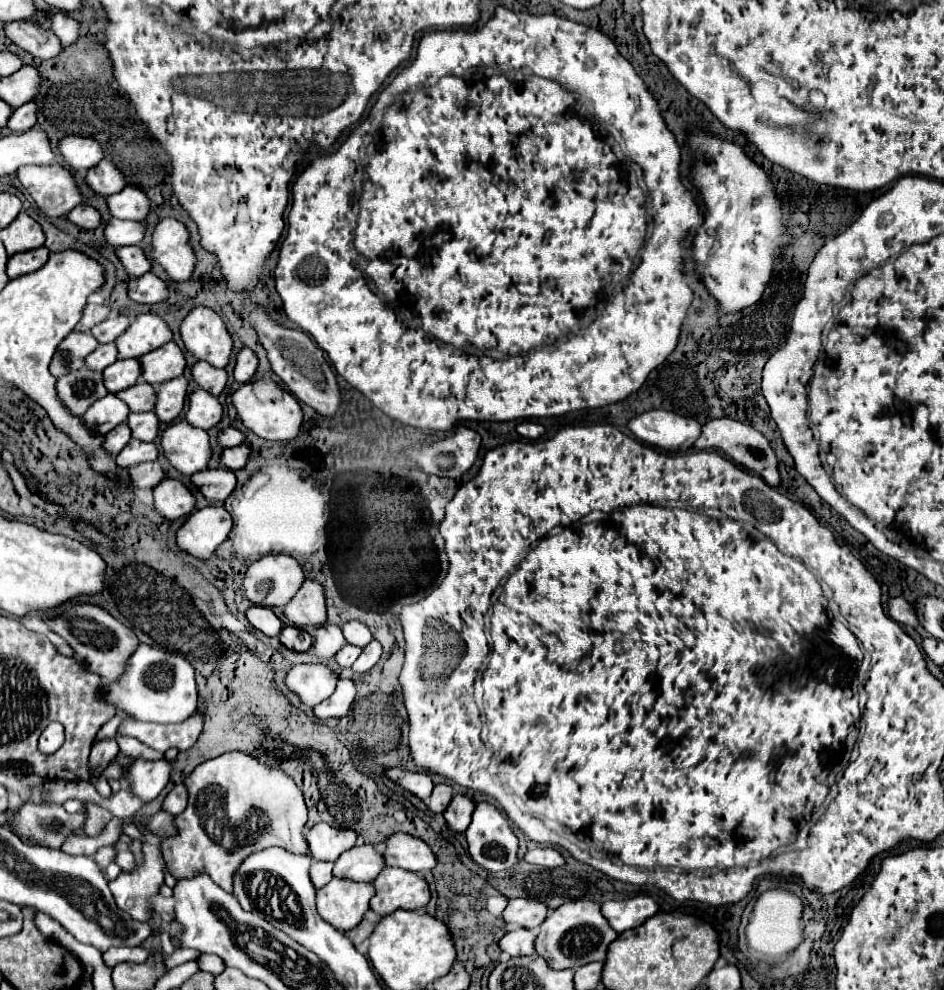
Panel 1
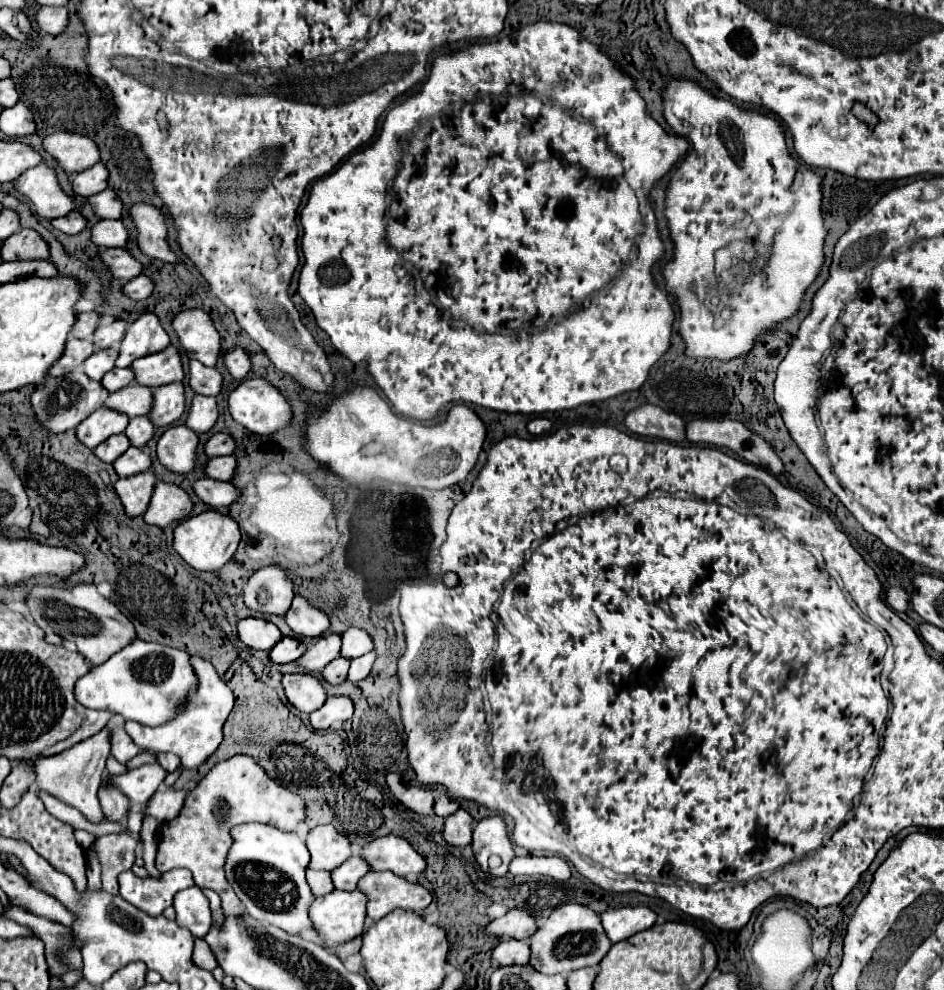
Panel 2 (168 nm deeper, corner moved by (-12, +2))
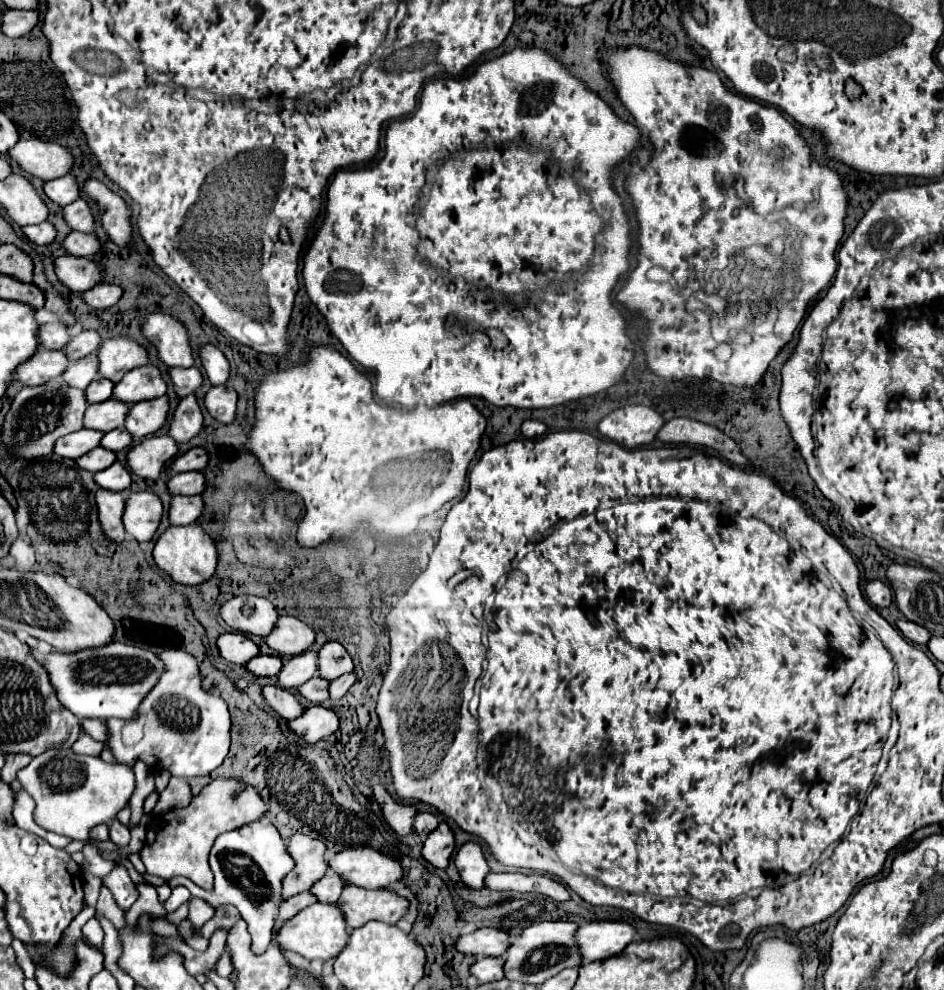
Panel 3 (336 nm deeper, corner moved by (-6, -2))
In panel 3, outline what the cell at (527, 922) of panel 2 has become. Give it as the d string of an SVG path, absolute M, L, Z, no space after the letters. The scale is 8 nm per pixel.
M487 927L459 937L455 947L463 955L503 957L503 953L509 949L509 943L511 943L511 937L505 935L505 931L493 931L491 927Z

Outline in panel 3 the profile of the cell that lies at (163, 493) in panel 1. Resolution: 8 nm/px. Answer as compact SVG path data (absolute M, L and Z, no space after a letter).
M151 491L129 493L125 499L123 511L123 527L127 537L135 539L137 543L147 543L153 539L163 515L163 505L157 495Z

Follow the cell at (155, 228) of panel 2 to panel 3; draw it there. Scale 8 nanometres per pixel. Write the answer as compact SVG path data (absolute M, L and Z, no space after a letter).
M93 177L85 181L83 189L85 189L87 199L97 203L99 213L101 213L101 225L107 237L121 247L131 243L131 223L129 223L131 209L125 205L125 201Z

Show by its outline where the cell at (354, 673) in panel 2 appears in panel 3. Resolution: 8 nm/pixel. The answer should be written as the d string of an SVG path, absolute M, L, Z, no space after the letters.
M345 673L345 675L337 677L337 679L333 679L329 683L329 697L331 699L341 699L349 691L349 687L353 683L355 683L355 673Z

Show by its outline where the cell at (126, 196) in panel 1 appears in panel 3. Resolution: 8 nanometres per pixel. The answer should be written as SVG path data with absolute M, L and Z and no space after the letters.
M79 197L75 203L63 207L63 219L73 231L81 231L81 233L93 231L93 213L83 197Z

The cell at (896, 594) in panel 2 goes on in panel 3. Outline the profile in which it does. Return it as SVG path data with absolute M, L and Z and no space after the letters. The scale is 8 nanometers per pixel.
M867 581L865 595L867 595L869 603L875 605L875 607L889 607L891 601L893 601L889 585L885 585L881 581Z

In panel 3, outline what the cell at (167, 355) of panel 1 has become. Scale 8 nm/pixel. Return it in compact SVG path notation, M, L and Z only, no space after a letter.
M143 365L129 375L125 375L115 387L113 387L113 399L123 401L125 405L133 405L147 399L157 399L165 395L167 383L161 379L161 373L153 365Z

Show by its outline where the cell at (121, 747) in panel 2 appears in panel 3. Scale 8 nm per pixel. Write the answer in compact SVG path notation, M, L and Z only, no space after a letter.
M81 719L81 729L83 733L91 735L93 739L105 743L105 723L99 719Z

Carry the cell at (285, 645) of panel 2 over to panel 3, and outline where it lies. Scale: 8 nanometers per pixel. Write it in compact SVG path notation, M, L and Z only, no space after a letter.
M257 655L251 661L245 663L245 669L257 677L271 677L277 675L277 671L281 669L281 659L273 657L273 655Z

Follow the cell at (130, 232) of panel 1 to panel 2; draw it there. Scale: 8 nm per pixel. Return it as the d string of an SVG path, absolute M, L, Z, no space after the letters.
M105 219L91 227L91 241L99 247L125 247L129 229L121 219Z

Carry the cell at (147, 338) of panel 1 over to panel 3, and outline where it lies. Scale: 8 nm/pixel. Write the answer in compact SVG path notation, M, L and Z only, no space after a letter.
M113 337L97 349L99 375L117 383L127 371L147 363L147 351L129 337Z

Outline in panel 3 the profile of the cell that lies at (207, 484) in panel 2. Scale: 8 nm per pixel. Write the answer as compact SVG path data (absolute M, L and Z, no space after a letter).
M173 497L171 499L171 507L169 507L169 525L173 527L183 527L183 525L191 525L197 521L197 517L203 511L203 503L201 497Z

